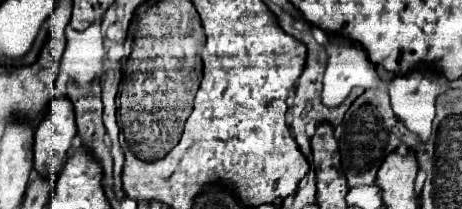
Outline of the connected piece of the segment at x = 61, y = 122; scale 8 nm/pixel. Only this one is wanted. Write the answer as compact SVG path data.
M68 96L54 98L34 136L34 168L42 176L56 176L76 134L74 108Z

